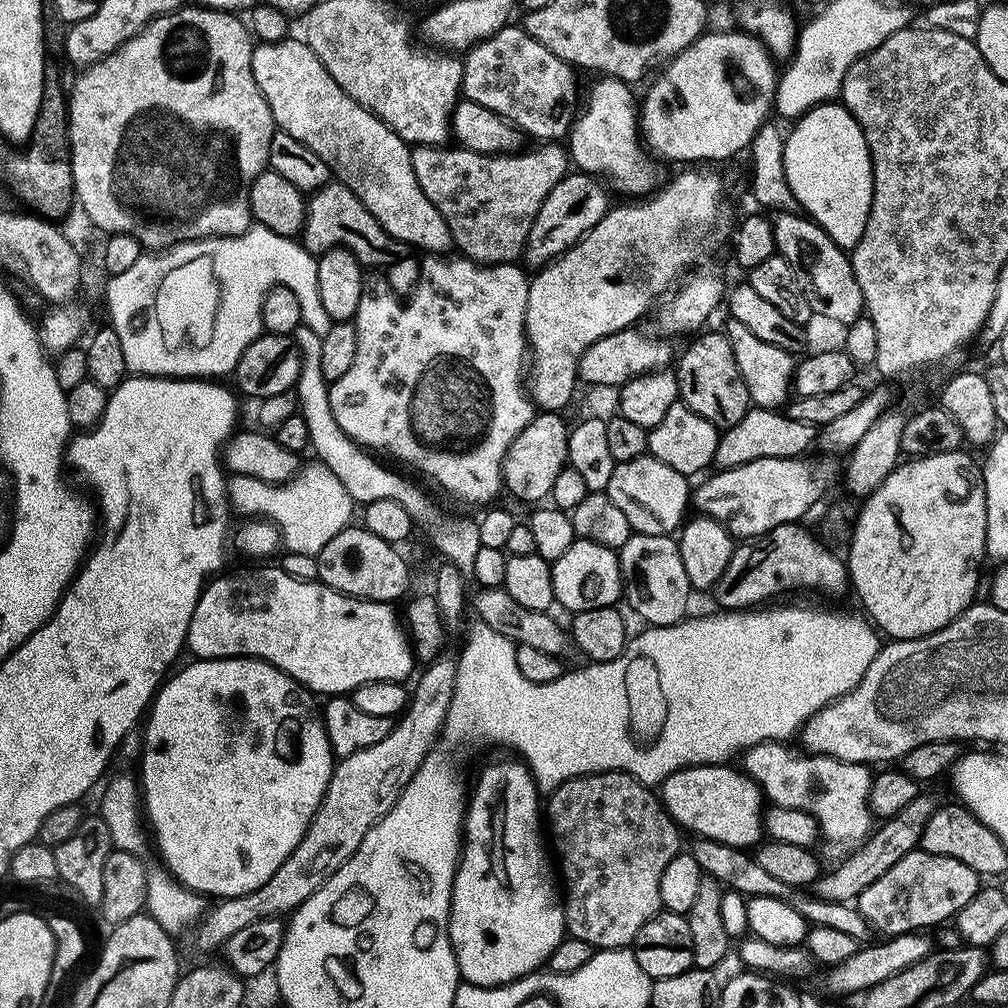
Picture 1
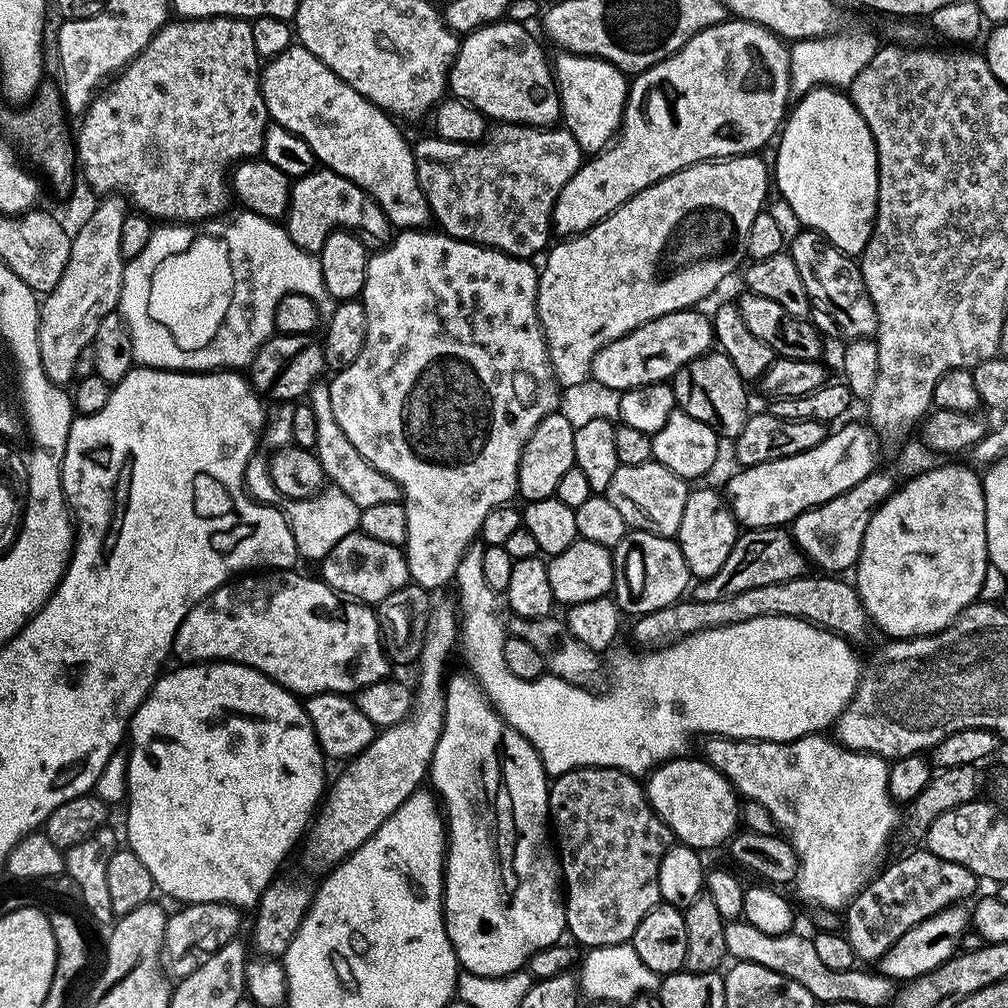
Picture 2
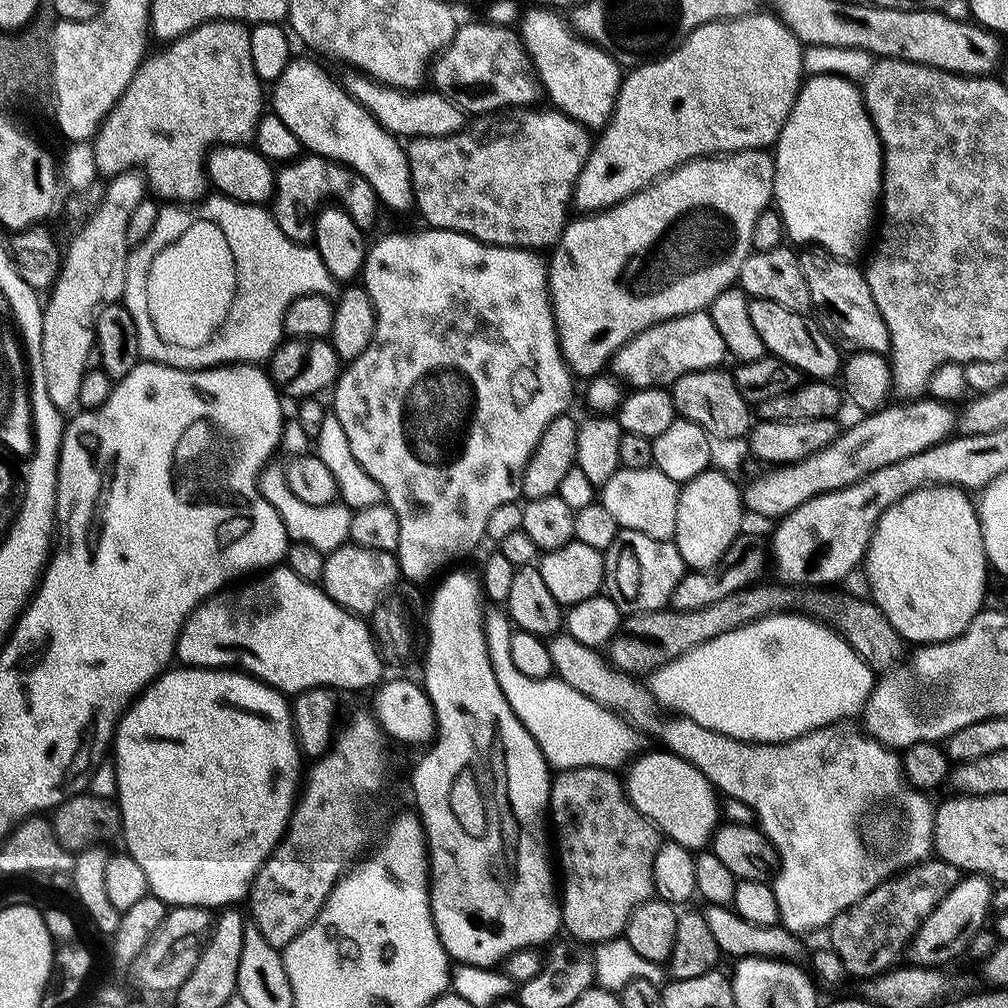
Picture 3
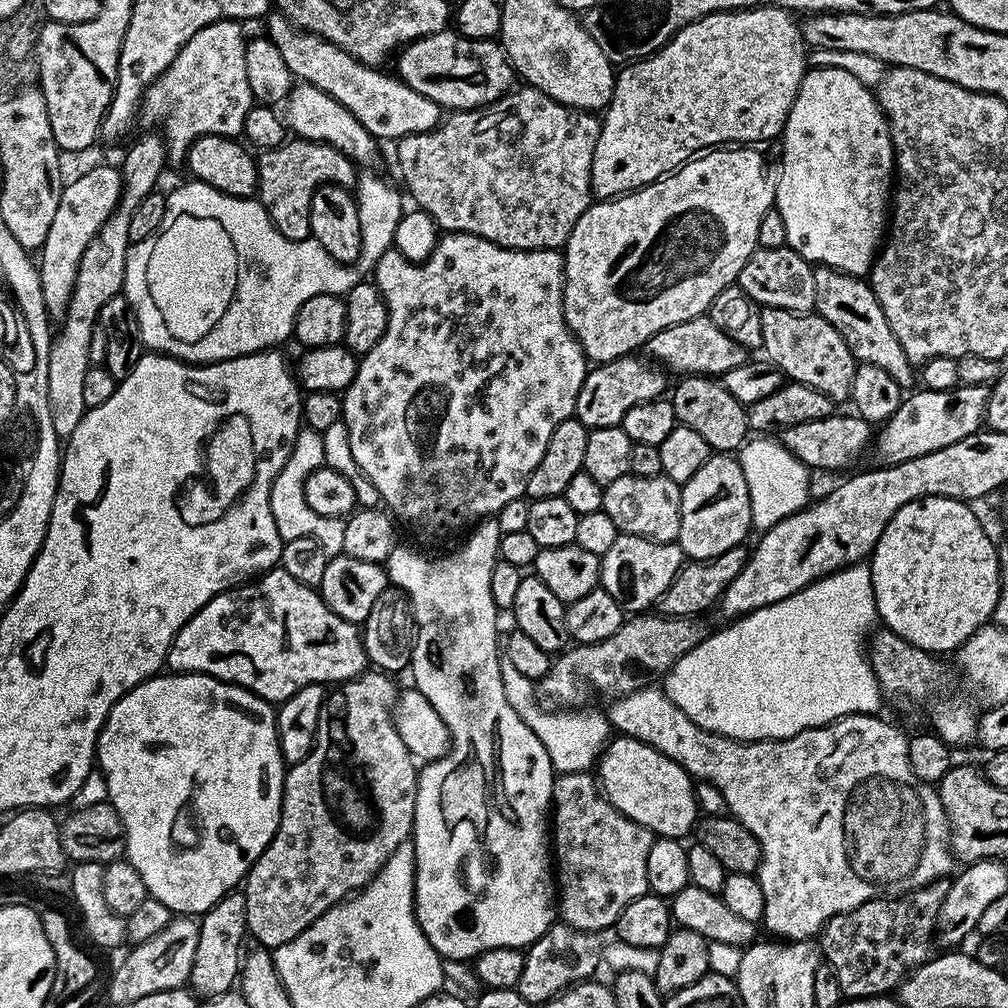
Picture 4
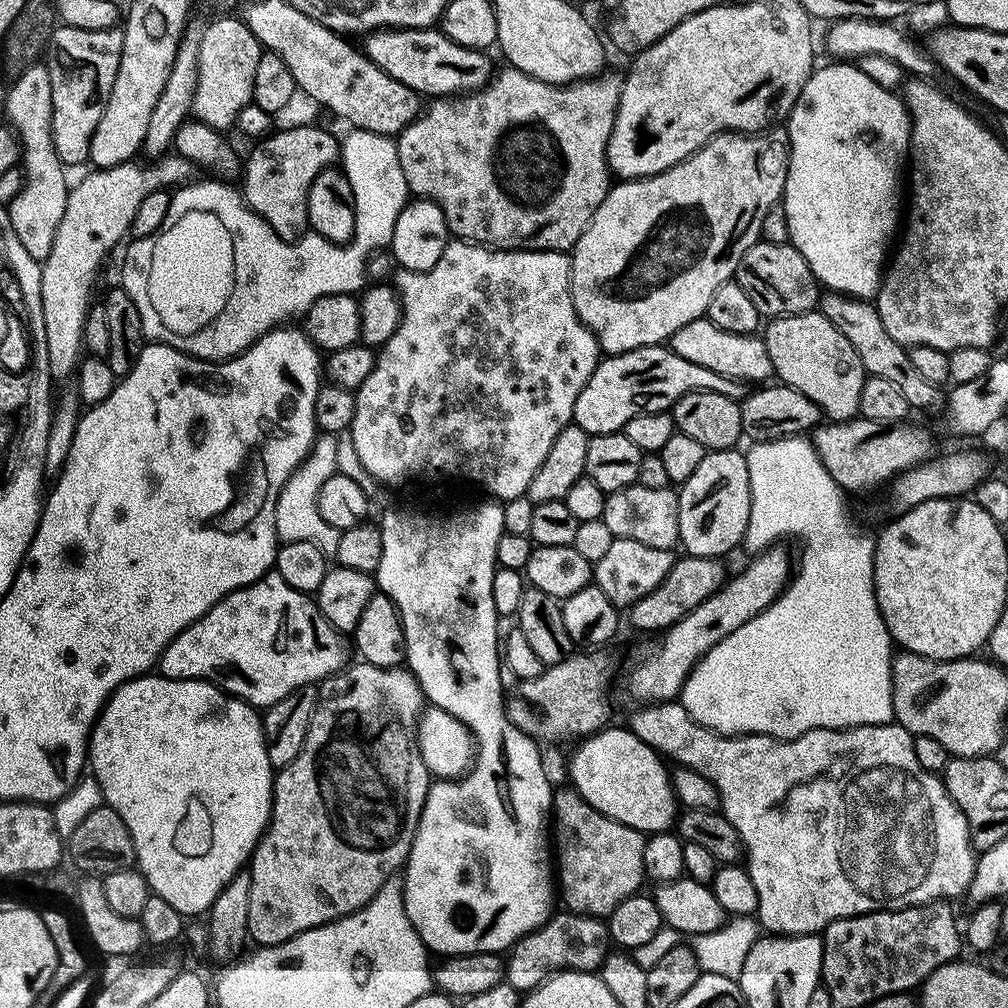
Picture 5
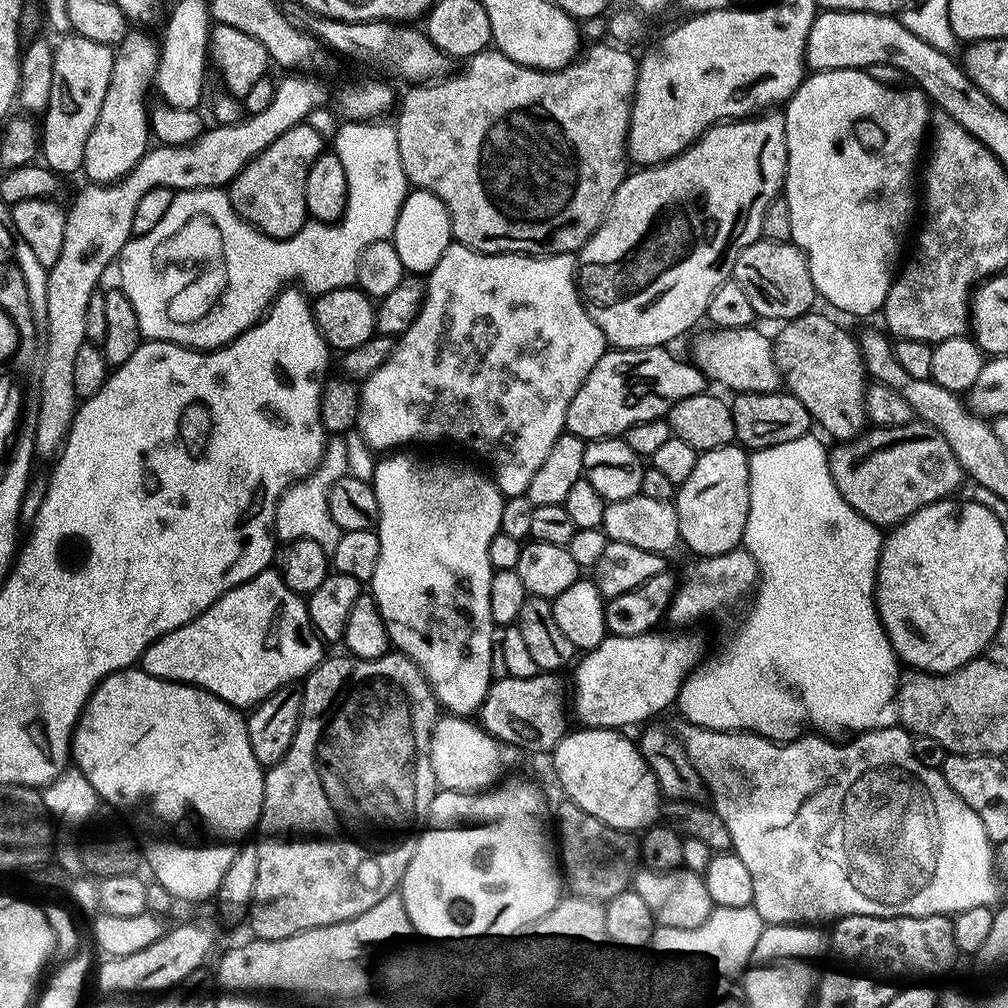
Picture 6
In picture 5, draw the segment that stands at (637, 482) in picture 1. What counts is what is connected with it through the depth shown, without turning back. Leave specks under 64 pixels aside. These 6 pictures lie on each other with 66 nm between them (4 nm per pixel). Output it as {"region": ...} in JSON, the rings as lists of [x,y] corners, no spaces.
{"region":[[[631,484],[617,492],[607,493],[603,519],[613,538],[642,542],[642,546],[675,549],[680,539],[678,510],[680,497],[671,487],[653,490],[650,486]]]}

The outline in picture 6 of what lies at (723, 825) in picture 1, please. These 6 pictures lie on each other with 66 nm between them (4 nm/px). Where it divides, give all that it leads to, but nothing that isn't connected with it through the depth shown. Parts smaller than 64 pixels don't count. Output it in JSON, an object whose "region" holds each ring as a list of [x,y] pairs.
{"region":[[[580,726],[569,731],[557,742],[550,753],[552,768],[556,771],[556,780],[573,804],[582,806],[586,814],[606,822],[606,826],[617,828],[622,833],[633,834],[655,825],[662,816],[662,793],[650,766],[642,758],[637,741],[627,740],[623,731],[614,728],[590,728]]]}

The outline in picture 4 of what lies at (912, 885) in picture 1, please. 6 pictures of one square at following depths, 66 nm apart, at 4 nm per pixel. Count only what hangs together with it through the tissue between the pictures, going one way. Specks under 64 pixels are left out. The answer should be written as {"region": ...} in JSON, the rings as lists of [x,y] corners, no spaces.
{"region":[[[947,879],[936,880],[933,884],[928,884],[925,888],[915,888],[912,892],[868,900],[862,906],[828,920],[819,937],[818,947],[823,959],[834,970],[834,978],[838,978],[838,986],[845,997],[857,1000],[891,993],[899,987],[901,980],[908,973],[932,959],[936,919],[942,910],[942,902],[948,893],[948,886]]]}

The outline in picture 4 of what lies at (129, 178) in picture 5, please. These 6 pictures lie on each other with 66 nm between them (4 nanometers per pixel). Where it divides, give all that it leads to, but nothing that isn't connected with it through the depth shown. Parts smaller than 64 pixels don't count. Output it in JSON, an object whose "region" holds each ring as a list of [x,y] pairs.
{"region":[[[103,162],[96,169],[87,172],[75,183],[61,187],[58,210],[54,210],[54,222],[50,222],[50,231],[46,233],[46,242],[38,249],[38,267],[42,282],[42,305],[56,318],[63,317],[70,302],[74,282],[78,274],[78,266],[86,246],[102,230],[106,218],[116,208],[120,200],[122,181],[119,167],[111,168],[108,162]]]}

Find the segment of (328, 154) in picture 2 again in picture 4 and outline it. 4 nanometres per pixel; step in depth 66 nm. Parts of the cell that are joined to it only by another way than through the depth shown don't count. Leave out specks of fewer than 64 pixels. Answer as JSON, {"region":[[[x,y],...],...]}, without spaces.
{"region":[[[303,82],[297,83],[288,93],[286,107],[288,107],[287,127],[299,139],[328,144],[332,148],[337,148],[341,154],[360,166],[370,163],[375,158],[376,147],[378,147],[376,137],[371,136],[366,130],[366,126],[362,126],[362,122],[358,118],[354,118],[354,114],[350,114],[350,110],[346,110],[346,106],[342,106],[342,102],[336,102],[334,98],[330,98],[330,94],[318,90],[318,86]]]}

